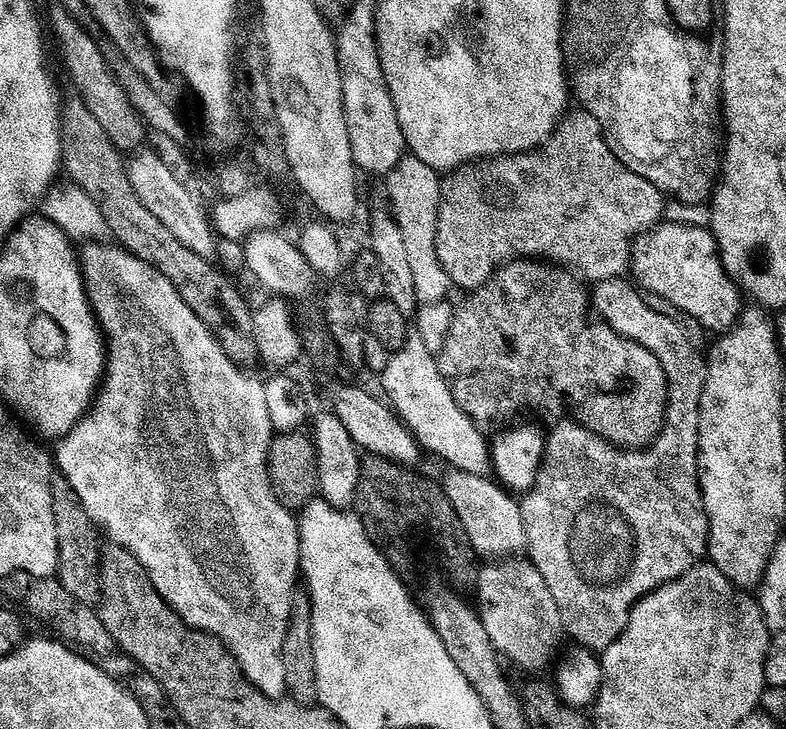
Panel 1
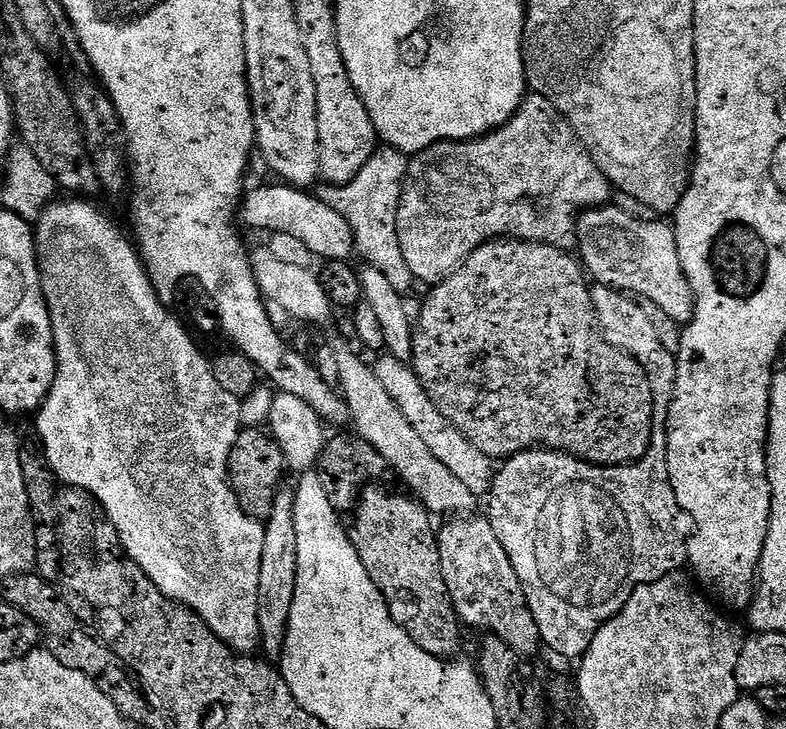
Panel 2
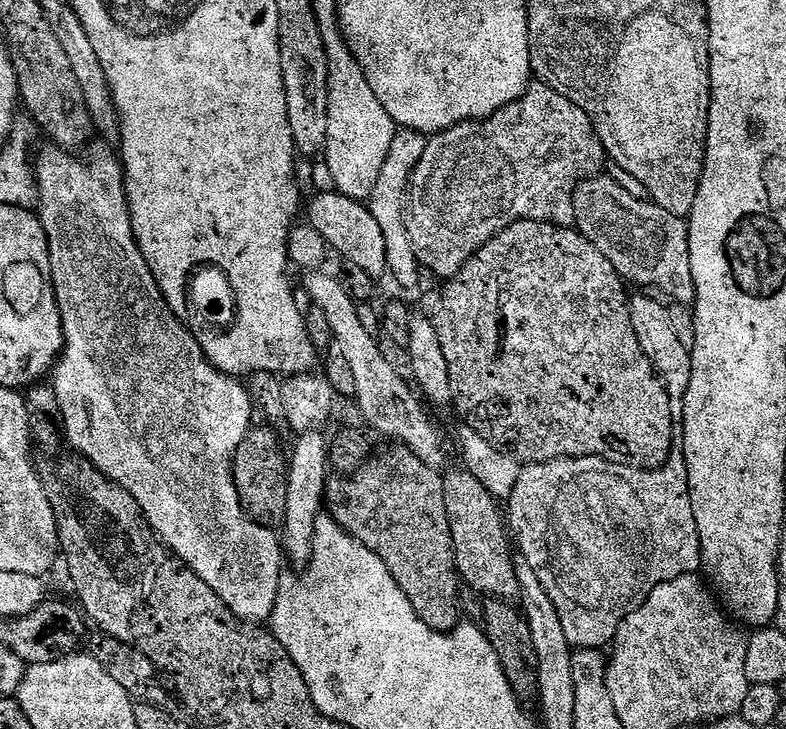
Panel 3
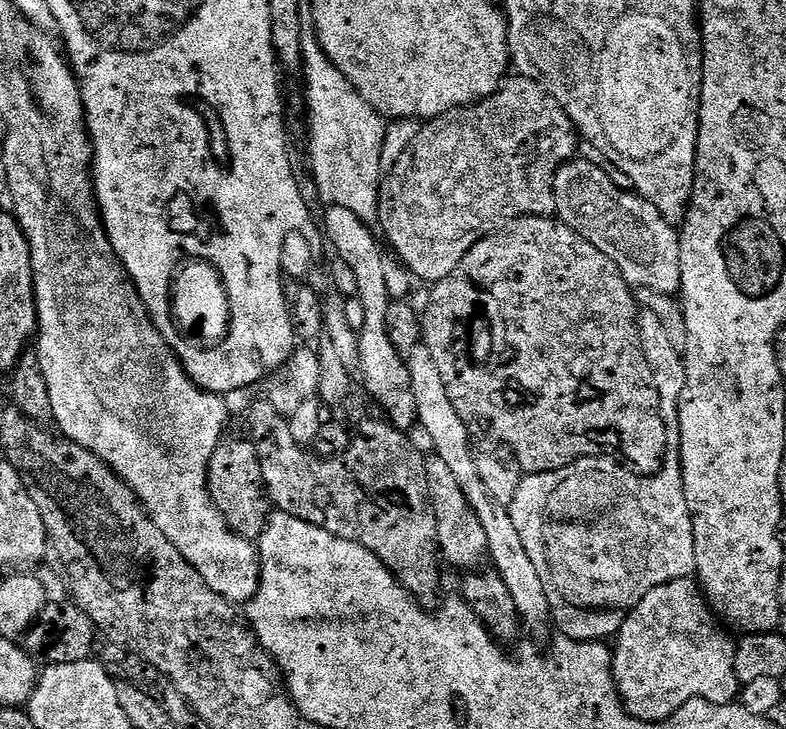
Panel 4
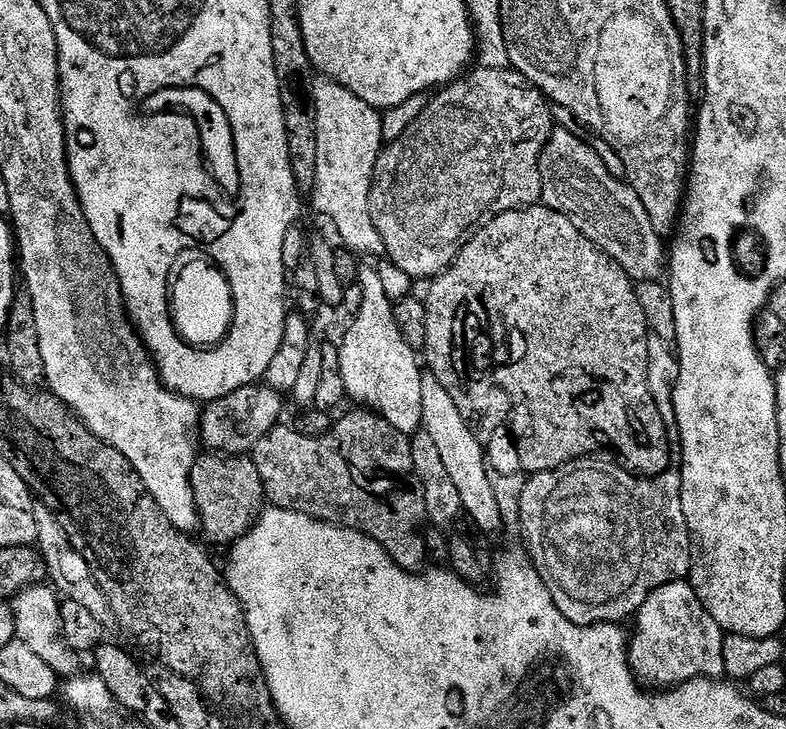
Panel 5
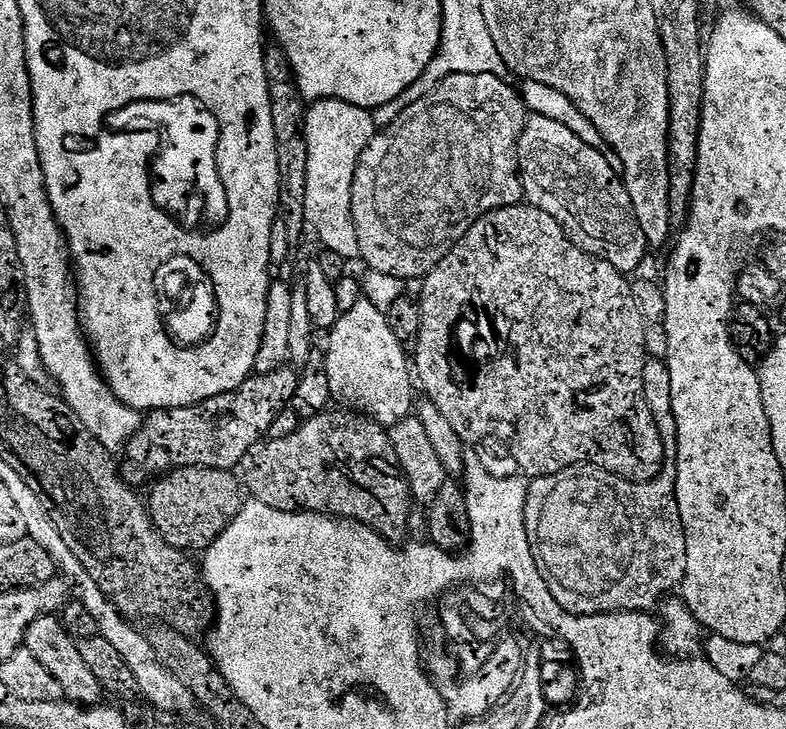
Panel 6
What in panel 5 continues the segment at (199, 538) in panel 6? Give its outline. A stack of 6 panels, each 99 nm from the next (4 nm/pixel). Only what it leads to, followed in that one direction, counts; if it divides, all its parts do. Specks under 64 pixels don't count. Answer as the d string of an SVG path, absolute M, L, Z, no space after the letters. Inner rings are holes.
M208 454L197 459L192 468L190 496L196 500L200 511L200 524L204 527L204 536L212 544L231 546L242 539L249 528L255 526L260 513L266 504L264 487L260 475L251 458Z

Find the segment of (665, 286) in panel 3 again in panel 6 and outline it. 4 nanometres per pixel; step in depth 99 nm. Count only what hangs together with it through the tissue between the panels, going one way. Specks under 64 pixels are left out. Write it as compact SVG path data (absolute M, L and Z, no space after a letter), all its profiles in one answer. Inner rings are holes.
M529 115L520 135L518 159L524 200L550 214L583 252L610 262L625 274L632 274L643 262L644 255L650 252L648 239L638 226L638 214L634 214L634 202L630 202L623 179L614 165L606 162L603 152L582 142L562 122Z

